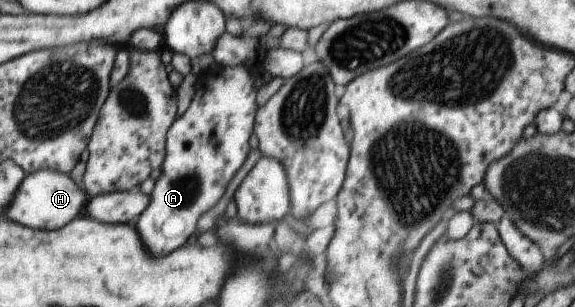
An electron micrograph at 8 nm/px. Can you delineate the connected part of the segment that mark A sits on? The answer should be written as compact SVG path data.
M244 65L222 66L220 73L204 77L202 85L198 85L196 91L194 90L186 111L178 117L178 121L174 121L174 125L170 125L170 137L166 137L166 165L162 165L155 177L150 194L151 203L142 212L142 221L136 221L138 229L142 229L142 241L146 241L146 247L154 255L170 253L196 231L198 217L206 213L222 197L226 183L246 161L250 151L248 139L252 135L252 121L256 121L256 91L254 81L250 78L251 72L252 68L246 69Z

